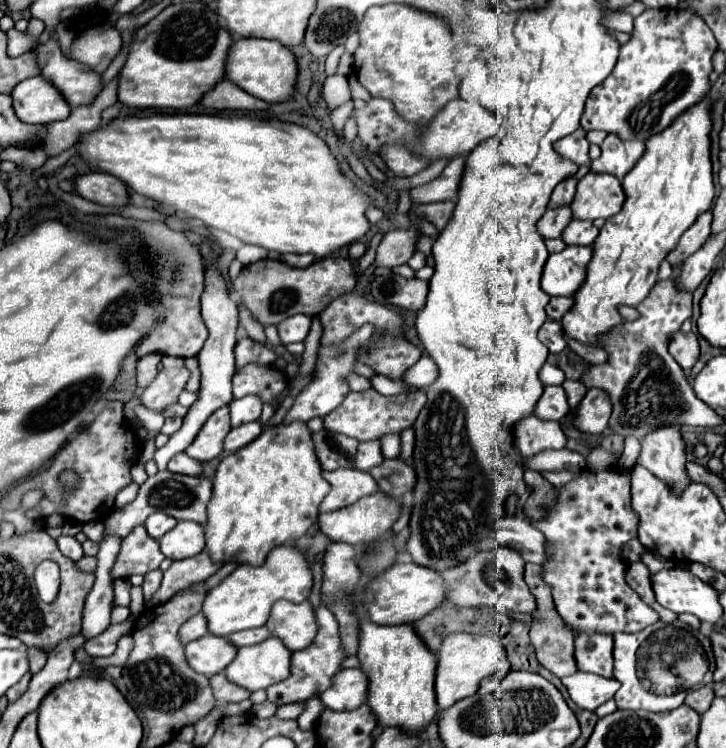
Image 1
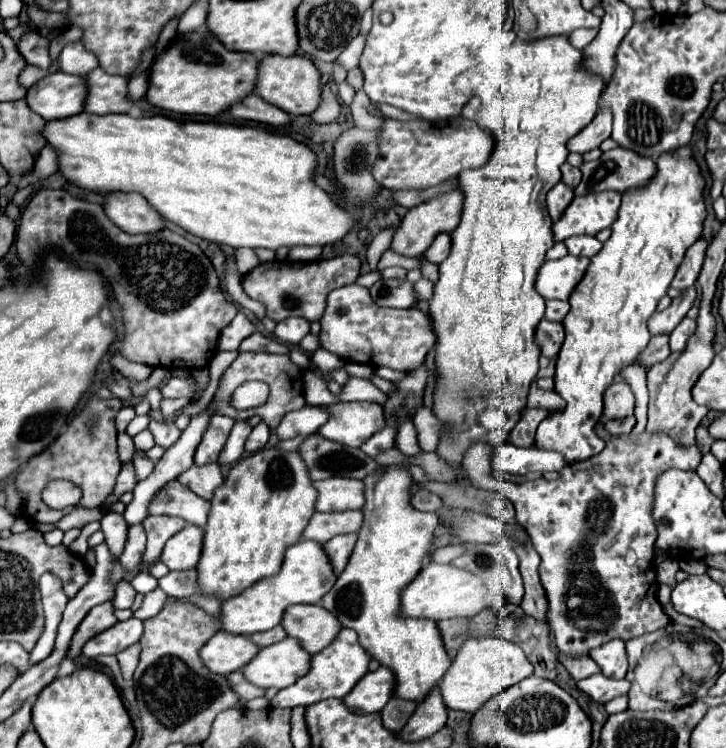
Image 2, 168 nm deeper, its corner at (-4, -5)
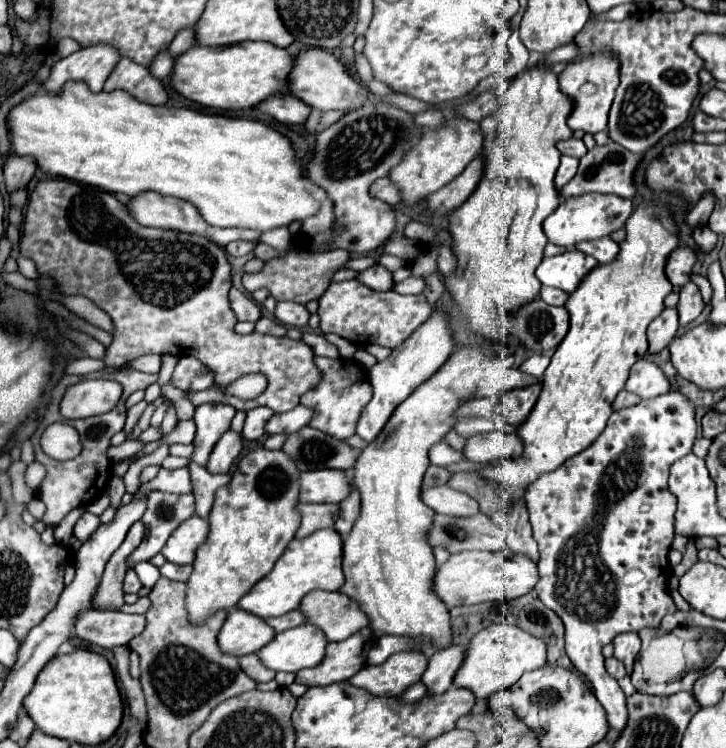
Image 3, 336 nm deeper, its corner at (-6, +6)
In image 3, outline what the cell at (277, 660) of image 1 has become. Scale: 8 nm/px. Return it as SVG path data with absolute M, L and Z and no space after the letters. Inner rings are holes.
M303 624L275 634L257 656L263 666L275 672L299 672L301 668L317 666L325 656L325 646L325 634L313 624Z

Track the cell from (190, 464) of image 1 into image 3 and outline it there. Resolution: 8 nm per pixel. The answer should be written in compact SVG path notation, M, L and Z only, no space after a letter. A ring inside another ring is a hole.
M189 462L189 472L191 472L191 482L193 482L193 496L195 496L195 508L201 518L207 518L213 506L213 496L215 490L223 484L227 484L231 478L229 474L213 474L201 464Z

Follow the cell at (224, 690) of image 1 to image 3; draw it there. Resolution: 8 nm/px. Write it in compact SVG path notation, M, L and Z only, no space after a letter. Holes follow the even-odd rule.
M255 654L239 658L239 664L241 664L241 670L243 670L249 678L253 678L257 684L259 684L259 682L269 682L269 680L275 678L275 672L269 670L269 668L265 668Z

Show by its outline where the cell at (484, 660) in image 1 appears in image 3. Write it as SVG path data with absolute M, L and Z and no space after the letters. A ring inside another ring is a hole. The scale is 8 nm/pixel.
M491 624L489 628L477 632L467 650L465 650L465 658L461 662L461 668L457 670L453 684L457 688L467 688L475 694L475 698L489 698L491 694L511 688L525 672L529 670L537 670L545 664L545 654L547 648L545 644L523 632L517 626L509 626L509 624Z

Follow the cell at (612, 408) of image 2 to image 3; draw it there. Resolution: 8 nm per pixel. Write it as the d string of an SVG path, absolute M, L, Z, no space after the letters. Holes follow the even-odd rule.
M639 360L631 368L631 374L629 374L629 380L625 384L625 390L629 390L629 392L637 394L639 398L647 400L647 398L661 396L661 394L669 392L669 380L659 370L657 364L649 362L649 360Z

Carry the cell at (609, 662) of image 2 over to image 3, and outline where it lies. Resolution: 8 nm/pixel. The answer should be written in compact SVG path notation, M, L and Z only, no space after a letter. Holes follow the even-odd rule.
M625 632L613 640L613 648L615 648L615 658L621 660L625 664L625 670L631 674L633 662L639 654L639 648L641 648L639 636L635 632Z

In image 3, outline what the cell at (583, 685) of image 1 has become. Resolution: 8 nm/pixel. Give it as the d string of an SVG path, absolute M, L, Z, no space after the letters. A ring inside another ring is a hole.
M607 658L605 660L605 670L609 672L609 676L613 676L613 678L623 678L627 672L625 672L625 668L623 668L623 664L617 660L617 658Z

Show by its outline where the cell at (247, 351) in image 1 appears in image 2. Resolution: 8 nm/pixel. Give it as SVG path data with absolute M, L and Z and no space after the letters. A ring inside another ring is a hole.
M255 331L253 335L249 335L249 337L241 343L239 351L271 351L271 353L289 353L289 347L287 347L285 343L275 341L273 337L267 337L267 335Z

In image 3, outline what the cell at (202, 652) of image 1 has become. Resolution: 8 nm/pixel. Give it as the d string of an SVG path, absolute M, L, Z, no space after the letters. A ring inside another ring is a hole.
M233 608L227 614L227 620L217 636L217 644L221 652L239 658L261 650L265 644L273 640L273 636L275 636L273 628L269 628L263 618Z

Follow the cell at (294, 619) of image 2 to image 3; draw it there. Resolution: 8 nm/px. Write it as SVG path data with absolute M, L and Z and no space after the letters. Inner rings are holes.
M313 590L301 600L299 610L307 616L309 624L323 630L329 642L341 642L369 624L359 606L339 592Z

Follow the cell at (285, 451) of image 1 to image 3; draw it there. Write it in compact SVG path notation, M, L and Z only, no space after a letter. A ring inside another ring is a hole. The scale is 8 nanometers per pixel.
M255 448L249 450L237 464L231 482L215 492L215 502L209 514L209 536L207 540L199 546L197 558L193 562L193 572L187 580L187 612L193 624L203 622L209 614L213 614L219 608L233 608L241 596L245 596L257 580L261 580L273 566L275 562L283 556L287 544L293 540L299 522L301 522L301 512L297 512L297 496L299 496L299 484L297 484L297 474L299 470L295 468L291 456L285 456L283 450L267 450L267 448Z

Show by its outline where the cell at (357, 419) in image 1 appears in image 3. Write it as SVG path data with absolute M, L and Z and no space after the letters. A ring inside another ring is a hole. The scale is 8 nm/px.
M315 358L315 364L321 370L321 382L301 396L301 404L315 410L315 416L309 422L309 426L313 426L329 436L351 438L355 434L357 420L361 418L365 404L369 404L369 400L371 400L371 384L367 382L367 376L363 370L359 370L353 364L345 366L343 358L339 358L339 360Z

